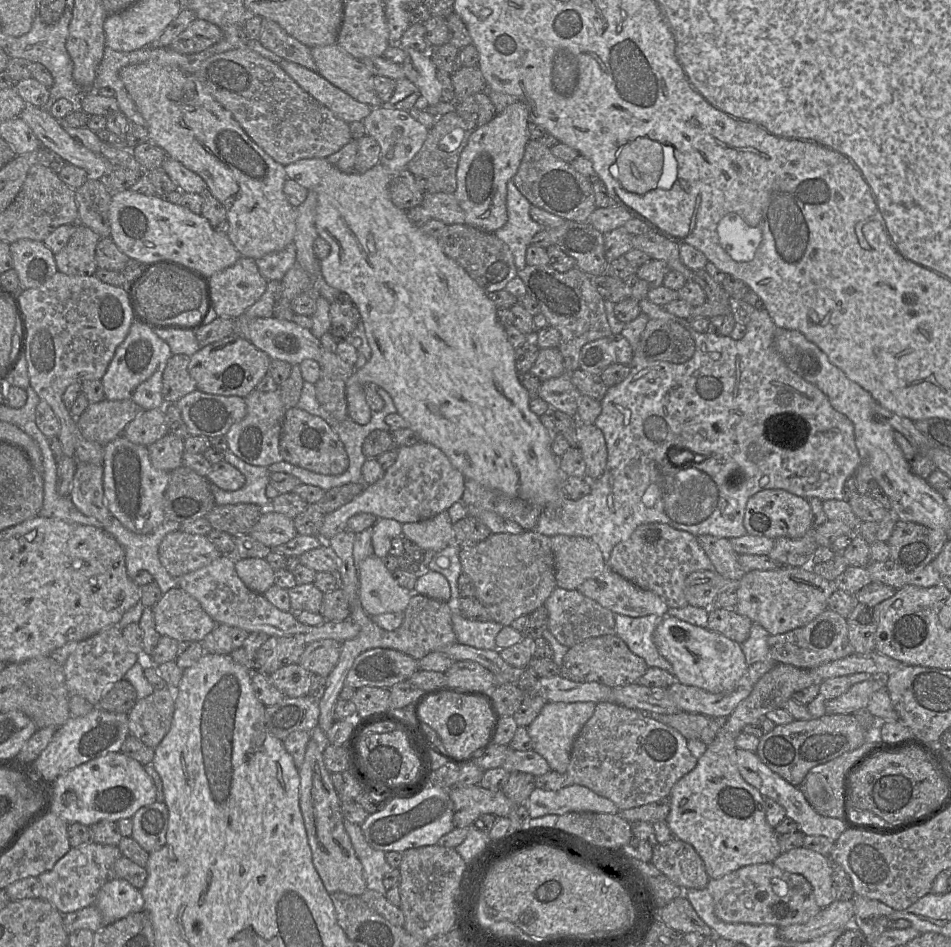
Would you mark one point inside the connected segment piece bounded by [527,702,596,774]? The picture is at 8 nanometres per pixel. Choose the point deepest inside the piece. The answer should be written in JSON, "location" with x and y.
{"location":[553,731]}

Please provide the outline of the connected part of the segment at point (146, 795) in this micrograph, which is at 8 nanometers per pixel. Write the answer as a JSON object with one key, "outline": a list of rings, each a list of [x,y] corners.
{"outline":[[[110,752],[54,779],[47,794],[47,815],[52,812],[67,824],[78,822],[86,826],[100,821],[117,822],[155,803],[156,794],[156,786],[141,763],[122,752]]]}

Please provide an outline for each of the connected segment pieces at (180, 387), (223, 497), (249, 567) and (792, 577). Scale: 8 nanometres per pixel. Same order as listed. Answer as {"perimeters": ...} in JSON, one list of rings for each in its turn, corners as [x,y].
{"perimeters":[[[[172,355],[162,375],[162,397],[165,404],[173,404],[185,395],[197,390],[196,383],[188,372],[190,357]]],[[[224,451],[224,461],[236,467],[246,478],[245,484],[238,490],[226,491],[211,483],[216,505],[251,503],[269,509],[270,500],[266,495],[270,472],[267,467],[250,465],[231,451]]],[[[242,558],[235,561],[235,571],[251,591],[264,594],[274,584],[274,569],[267,559]]],[[[779,567],[775,570],[752,570],[737,582],[738,603],[735,610],[753,623],[764,627],[770,635],[779,635],[803,627],[827,609],[830,596],[836,590],[833,582],[815,574],[811,567]]]]}

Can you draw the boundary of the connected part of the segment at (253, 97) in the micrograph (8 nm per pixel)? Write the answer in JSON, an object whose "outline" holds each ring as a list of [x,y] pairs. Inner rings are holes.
{"outline":[[[250,48],[213,55],[205,60],[193,75],[213,98],[233,115],[246,134],[283,166],[301,159],[327,158],[352,140],[347,122],[304,91],[278,64]]]}

